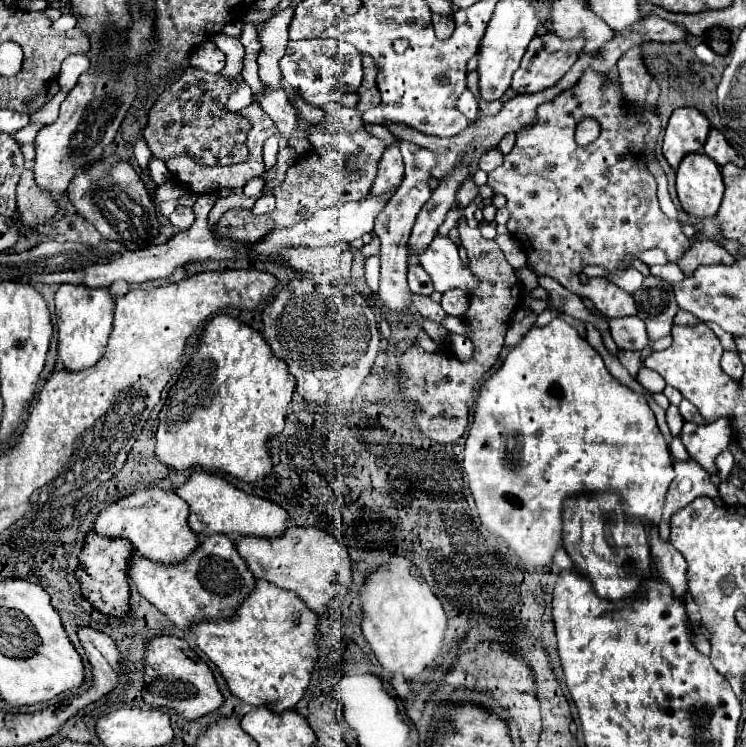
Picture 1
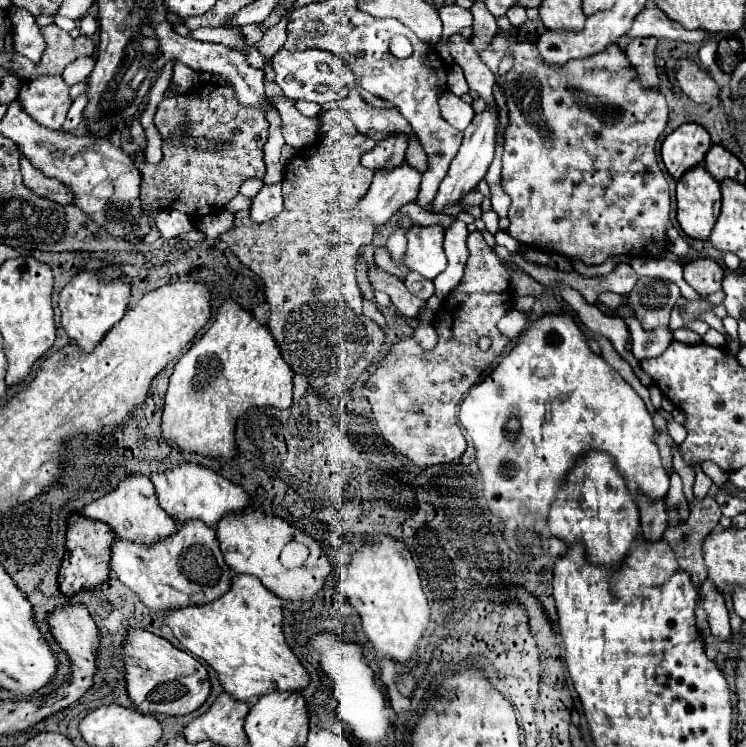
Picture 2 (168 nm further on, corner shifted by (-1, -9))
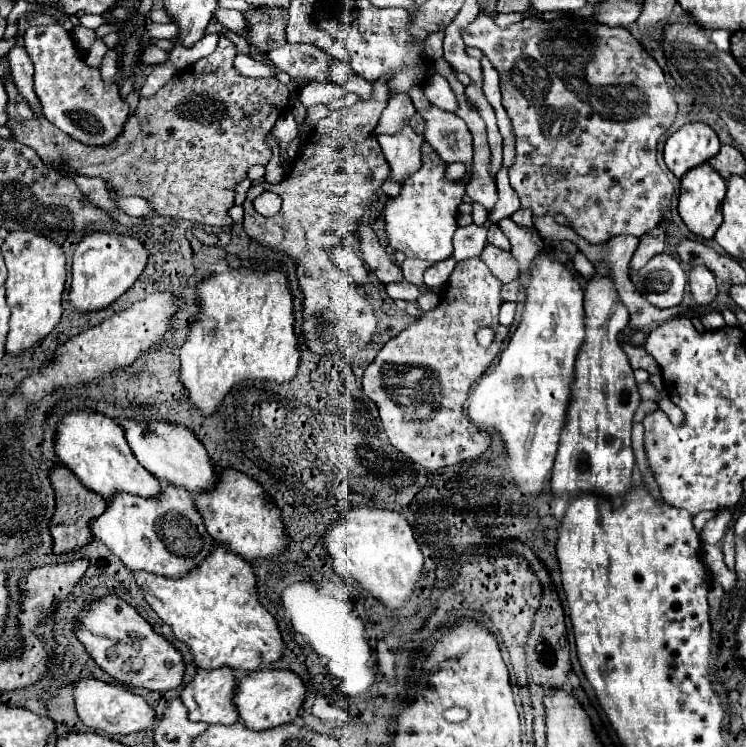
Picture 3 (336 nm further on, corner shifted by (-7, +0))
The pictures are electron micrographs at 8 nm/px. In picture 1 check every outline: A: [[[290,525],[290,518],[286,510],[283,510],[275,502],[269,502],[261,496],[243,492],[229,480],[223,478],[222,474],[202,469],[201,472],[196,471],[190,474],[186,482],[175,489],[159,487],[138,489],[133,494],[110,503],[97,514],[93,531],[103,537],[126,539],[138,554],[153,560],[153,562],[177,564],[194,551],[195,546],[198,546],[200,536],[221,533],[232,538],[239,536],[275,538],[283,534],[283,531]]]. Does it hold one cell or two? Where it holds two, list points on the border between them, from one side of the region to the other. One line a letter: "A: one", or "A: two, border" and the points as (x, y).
A: two, border (173, 489), (187, 507), (186, 524), (199, 536)

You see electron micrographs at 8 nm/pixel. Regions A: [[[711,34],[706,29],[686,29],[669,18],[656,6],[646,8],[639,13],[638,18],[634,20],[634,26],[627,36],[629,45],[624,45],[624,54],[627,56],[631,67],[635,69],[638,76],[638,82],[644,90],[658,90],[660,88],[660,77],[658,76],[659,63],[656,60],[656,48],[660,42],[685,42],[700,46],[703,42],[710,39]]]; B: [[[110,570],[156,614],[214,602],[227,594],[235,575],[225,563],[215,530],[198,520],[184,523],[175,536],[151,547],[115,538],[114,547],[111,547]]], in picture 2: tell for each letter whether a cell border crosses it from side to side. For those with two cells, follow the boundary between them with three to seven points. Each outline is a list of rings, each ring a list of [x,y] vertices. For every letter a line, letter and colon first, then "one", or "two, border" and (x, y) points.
A: two, border (629, 39), (632, 37), (653, 36), (659, 42)
B: one

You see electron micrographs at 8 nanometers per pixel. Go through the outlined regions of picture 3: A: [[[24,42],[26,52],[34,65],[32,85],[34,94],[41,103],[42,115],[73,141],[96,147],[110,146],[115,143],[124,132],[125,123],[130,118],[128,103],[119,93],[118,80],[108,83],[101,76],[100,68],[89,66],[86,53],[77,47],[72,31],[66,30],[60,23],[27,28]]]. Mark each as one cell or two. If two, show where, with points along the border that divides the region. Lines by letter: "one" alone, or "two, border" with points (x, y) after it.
A: one

